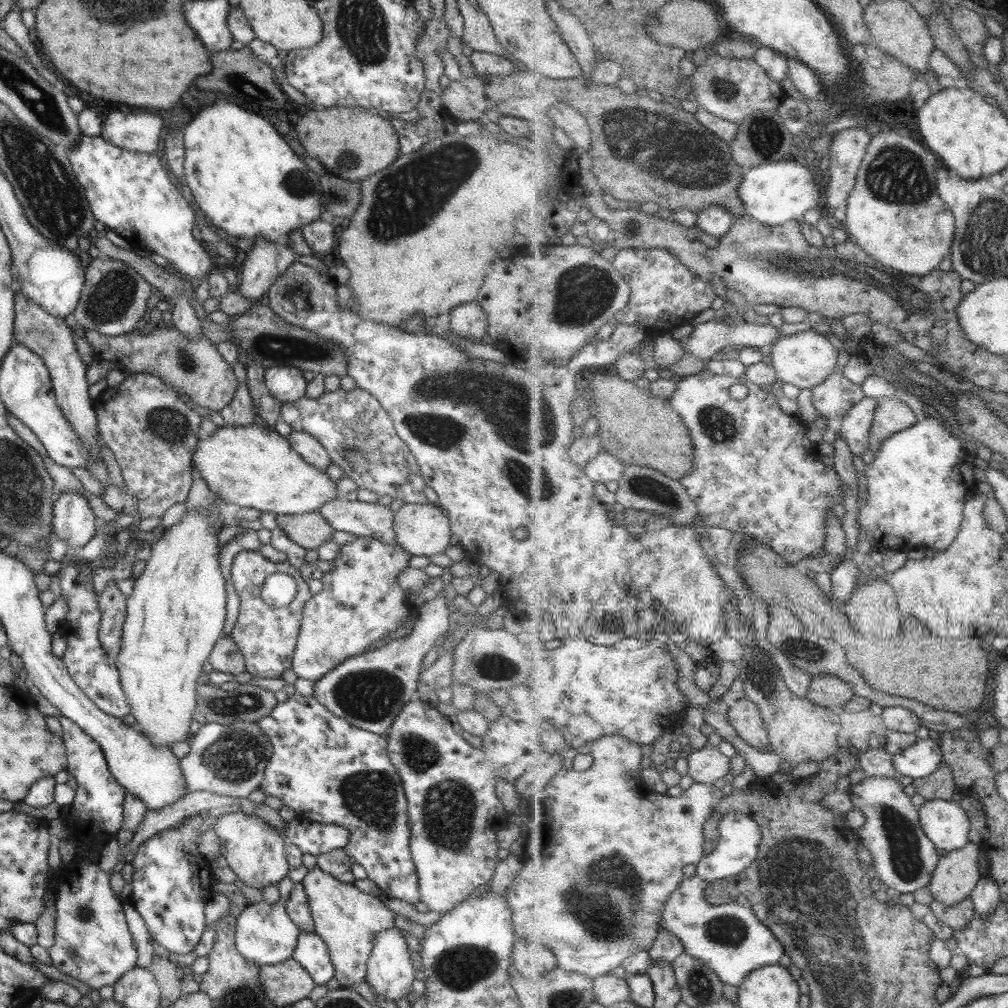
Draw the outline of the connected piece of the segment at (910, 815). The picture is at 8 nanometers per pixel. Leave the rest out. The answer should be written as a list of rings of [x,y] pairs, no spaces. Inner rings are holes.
[[[866,776],[863,782],[850,786],[850,800],[864,815],[865,822],[858,835],[870,851],[877,877],[900,893],[911,894],[923,886],[930,886],[942,851],[925,834],[921,826],[920,809],[911,804],[911,796],[903,792],[896,778]]]

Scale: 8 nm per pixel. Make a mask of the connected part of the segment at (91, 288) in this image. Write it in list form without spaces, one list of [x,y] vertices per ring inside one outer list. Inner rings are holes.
[[[99,255],[84,268],[85,282],[81,288],[73,318],[85,330],[96,330],[105,336],[117,336],[136,330],[141,317],[146,317],[146,300],[151,296],[151,286],[129,266],[121,261]]]

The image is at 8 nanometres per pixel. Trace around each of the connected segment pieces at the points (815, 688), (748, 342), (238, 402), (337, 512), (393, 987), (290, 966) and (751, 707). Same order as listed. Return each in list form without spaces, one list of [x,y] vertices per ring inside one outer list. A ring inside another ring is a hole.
[[[822,674],[812,677],[808,699],[818,705],[837,709],[855,696],[852,684],[841,678]]]
[[[711,321],[699,324],[688,337],[681,340],[681,343],[684,352],[707,362],[725,346],[734,349],[744,346],[759,348],[774,345],[780,338],[779,329],[769,322],[763,325],[738,321],[733,325],[723,325]]]
[[[238,385],[231,402],[218,410],[225,425],[238,427],[258,423],[246,385]]]
[[[335,498],[325,502],[316,512],[333,531],[347,532],[355,537],[369,537],[385,544],[396,544],[392,530],[393,512],[388,509],[388,505]]]
[[[395,927],[375,935],[373,948],[366,962],[364,981],[368,984],[370,991],[378,998],[395,1003],[399,998],[406,998],[408,994],[412,994],[411,982],[415,980],[415,973],[409,961],[407,948],[401,933]]]
[[[292,958],[279,964],[260,965],[258,979],[269,994],[273,1006],[291,1004],[309,996],[311,988],[316,984],[309,973]]]
[[[748,698],[738,700],[729,708],[727,715],[729,723],[743,741],[760,752],[769,747],[769,730],[756,702]]]

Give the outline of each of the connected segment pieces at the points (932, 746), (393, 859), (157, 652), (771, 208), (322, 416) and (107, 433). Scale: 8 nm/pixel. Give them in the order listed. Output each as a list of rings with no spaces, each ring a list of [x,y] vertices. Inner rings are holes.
[[[917,740],[917,743],[893,755],[895,768],[913,779],[929,776],[944,763],[938,740]]]
[[[297,692],[287,695],[284,702],[277,703],[256,724],[272,747],[272,756],[263,770],[259,791],[265,796],[278,798],[299,819],[345,828],[349,832],[349,840],[342,850],[364,869],[366,878],[376,884],[383,895],[399,898],[411,905],[419,902],[417,874],[408,847],[410,828],[407,804],[399,774],[387,756],[385,735],[350,726],[345,720],[331,714],[312,695],[303,696]]]
[[[189,510],[180,522],[170,528],[163,530],[162,537],[156,542],[150,544],[150,555],[146,560],[141,575],[134,580],[131,594],[126,596],[125,620],[122,624],[120,649],[116,654],[114,663],[118,670],[119,684],[125,697],[125,702],[130,708],[128,713],[139,726],[139,733],[147,737],[147,741],[155,747],[171,747],[175,742],[188,741],[191,737],[189,733],[189,724],[192,721],[192,714],[196,707],[196,682],[201,672],[203,662],[207,660],[215,641],[222,636],[223,621],[225,620],[225,589],[223,588],[223,577],[221,576],[220,566],[217,561],[218,550],[216,535],[219,529],[211,529],[209,519],[201,517],[200,514]]]
[[[779,160],[748,168],[738,190],[748,214],[771,226],[801,221],[805,212],[815,208],[821,200],[821,180],[817,180],[812,165],[801,165],[798,160]]]
[[[355,388],[350,392],[341,389],[334,392],[324,392],[317,399],[303,397],[295,402],[283,402],[280,407],[281,418],[290,426],[291,431],[310,434],[328,454],[329,460],[341,469],[343,476],[353,481],[357,489],[370,490],[378,497],[388,496],[401,500],[405,504],[426,504],[423,494],[426,484],[422,479],[414,456],[405,443],[395,434],[392,422],[381,405],[369,393]]]
[[[130,373],[119,386],[106,387],[93,401],[96,430],[113,453],[124,485],[137,499],[139,518],[161,518],[169,506],[184,502],[192,483],[190,458],[198,441],[200,416],[187,407],[159,378],[151,374]]]

